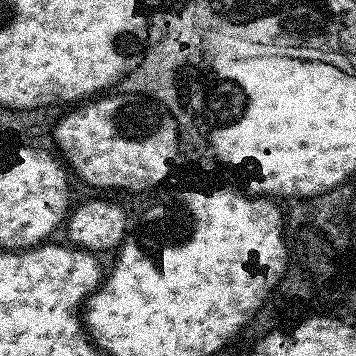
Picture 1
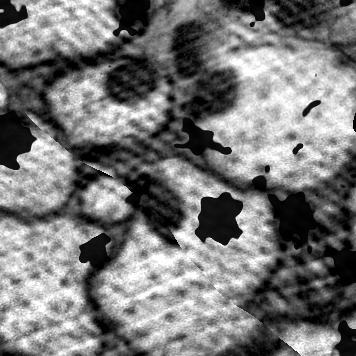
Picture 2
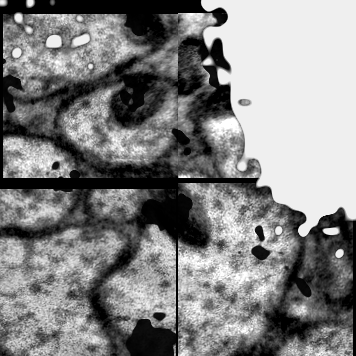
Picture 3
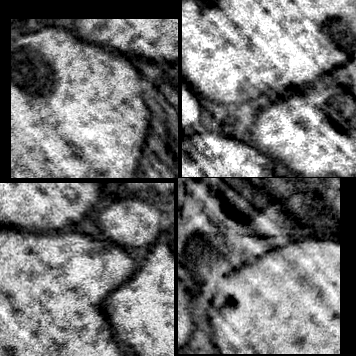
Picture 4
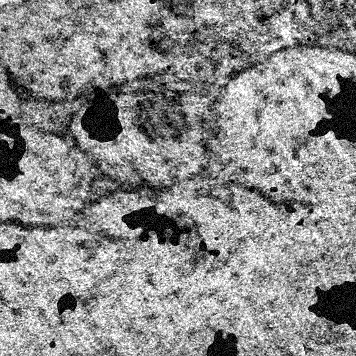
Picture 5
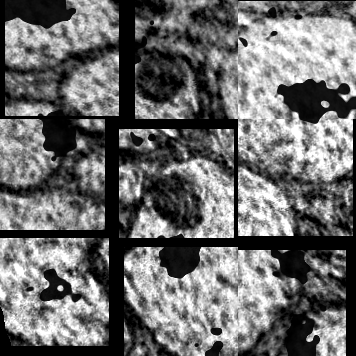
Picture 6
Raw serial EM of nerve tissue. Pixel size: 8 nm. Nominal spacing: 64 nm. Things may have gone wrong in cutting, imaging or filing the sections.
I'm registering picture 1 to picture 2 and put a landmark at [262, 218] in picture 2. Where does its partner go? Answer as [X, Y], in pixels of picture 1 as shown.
[270, 226]

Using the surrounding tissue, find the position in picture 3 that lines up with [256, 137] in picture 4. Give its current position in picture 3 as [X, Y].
[59, 133]

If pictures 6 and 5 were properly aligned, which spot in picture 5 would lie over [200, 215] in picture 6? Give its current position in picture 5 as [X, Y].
[201, 258]

